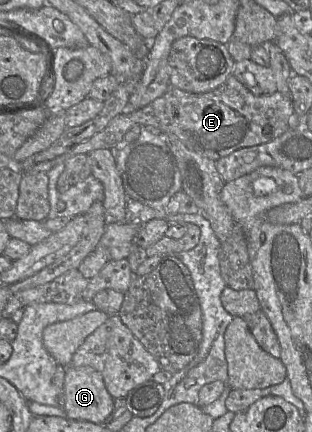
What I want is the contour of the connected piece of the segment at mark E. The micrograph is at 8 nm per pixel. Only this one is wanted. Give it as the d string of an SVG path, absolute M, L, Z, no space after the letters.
M231 74L222 85L206 93L170 88L147 106L135 111L126 110L115 116L105 129L67 153L51 161L38 163L22 174L47 173L56 164L72 156L87 155L97 149L116 150L123 144L126 132L134 125L144 126L160 135L173 135L189 150L217 161L239 149L261 145L281 136L289 130L288 121L293 114L290 94L276 91L271 95L255 96Z

